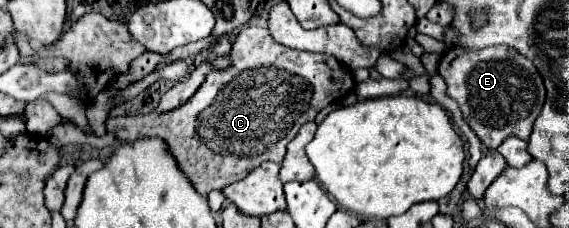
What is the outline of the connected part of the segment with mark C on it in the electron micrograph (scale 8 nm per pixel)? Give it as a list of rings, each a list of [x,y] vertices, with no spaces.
[[[247,26],[237,34],[229,60],[215,68],[211,76],[207,76],[207,80],[187,100],[187,104],[181,104],[163,114],[153,112],[127,118],[109,118],[107,130],[121,138],[121,142],[133,142],[141,136],[163,138],[177,158],[181,170],[193,182],[195,190],[207,196],[207,192],[211,190],[221,190],[231,182],[245,178],[253,168],[267,160],[281,164],[285,158],[285,146],[293,140],[297,130],[303,124],[311,122],[327,104],[349,94],[353,86],[353,76],[333,56],[287,48],[283,44],[277,44],[267,28]]]

